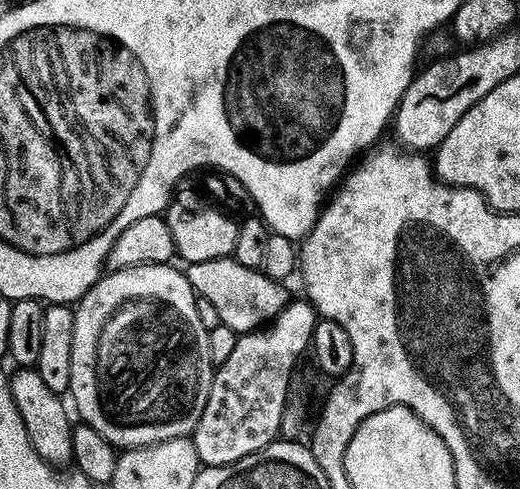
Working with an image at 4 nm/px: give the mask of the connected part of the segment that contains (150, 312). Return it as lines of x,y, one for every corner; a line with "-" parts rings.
147,262
147,263
146,263
146,264
142,264
142,265
141,265
141,266
127,266
127,267
126,267
126,268
122,268
122,269
121,269
121,270
113,270
113,271
111,271
111,272
108,272
108,273
105,273
105,274
104,274
104,275
103,275
103,276
101,276
101,277
100,277
100,278
99,278
99,280
98,280
98,281
96,281
96,283
95,283
95,284
93,284
93,286
91,286
91,288
89,288
89,289
88,289
88,291
87,291
87,292
85,292
85,293
84,293
84,296
83,296
83,298
81,298
81,299
80,299
80,301
79,301
79,302
77,302
77,303
75,303
75,306
74,306
74,340
73,340
73,341
72,341
72,355
71,355
71,356
70,356
70,384
69,384
69,385
68,385
68,390
69,390
69,391
70,391
70,395
71,395
71,394
72,394
72,402
73,402
73,403
72,403
72,402
71,402
71,405
72,405
72,406
73,406
73,407
74,407
74,410
75,410
75,406
74,406
74,405
76,405
76,410
77,410
77,412
78,412
78,413
80,413
80,418
79,418
79,421
80,421
80,422
81,422
81,423
83,423
83,425
86,425
86,426
89,426
89,427
90,427
90,428
94,428
94,432
98,432
98,433
99,433
99,434
100,434
100,435
101,435
101,436
103,436
103,437
104,437
104,438
105,438
105,439
107,439
107,440
108,440
108,443
109,443
109,444
110,444
110,445
112,445
112,446
113,446
113,447
114,447
114,448
135,448
135,447
137,447
137,446
153,446
153,444
154,444
154,443
156,443
156,442
165,442
165,441
166,441
166,440
170,440
170,439
171,439
171,438
188,438
188,437
189,437
189,435
191,435
191,434
192,434
192,433
193,433
193,431
195,431
195,428
196,428
196,425
197,425
197,424
198,424
198,420
199,420
199,419
200,419
200,417
201,417
201,416
202,416
202,412
203,412
203,411
204,411
204,409
205,409
205,408
206,408
206,400
207,400
207,399
208,399
208,397
209,397
209,396
210,396
210,388
211,388
211,387
212,387
212,376
213,376
213,373
214,373
214,365
213,365
213,363
212,363
212,360
211,360
211,354
210,354
210,340
209,340
209,339
208,339
208,334
209,334
209,330
207,330
207,329
206,329
206,328
202,328
202,320
198,320
198,308
197,308
197,307
196,307
196,300
197,300
197,297
198,297
198,295
197,295
197,293
196,293
196,291
195,291
195,290
193,290
193,288
192,288
192,286
191,286
191,284
190,284
190,283
189,283
189,282
188,282
188,278
187,278
187,276
186,276
186,274
185,274
185,271
184,271
184,270
183,270
183,269
180,269
180,268
179,268
179,270
175,270
175,268
174,268
174,267
175,267
175,265
172,265
172,264
165,264
165,263
162,263
162,262

